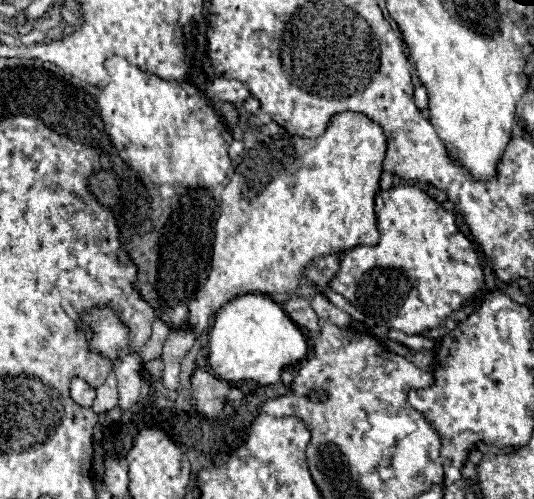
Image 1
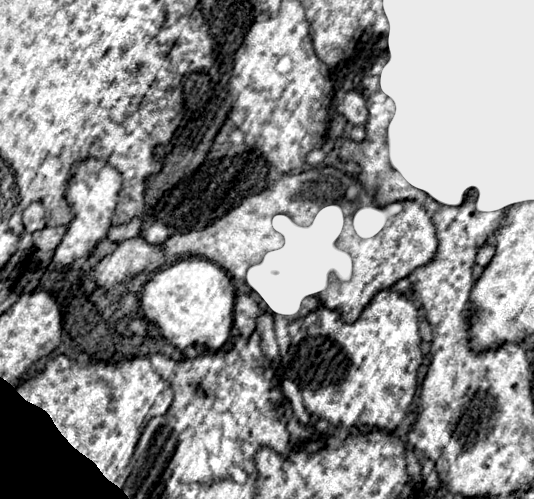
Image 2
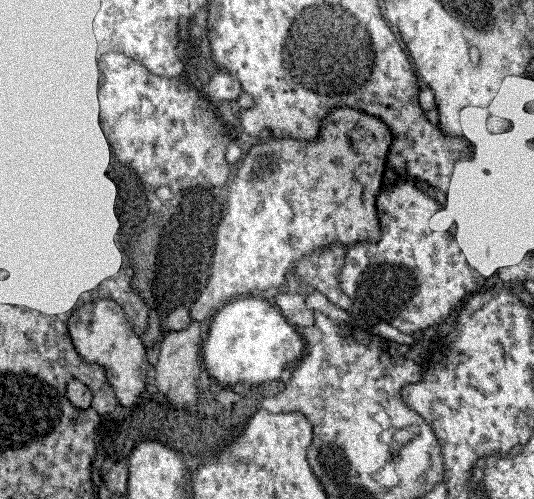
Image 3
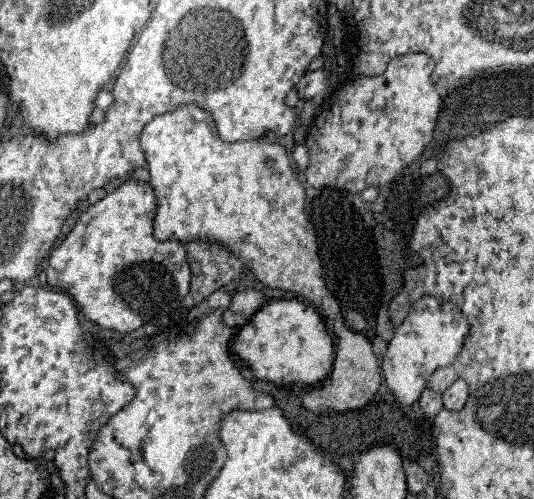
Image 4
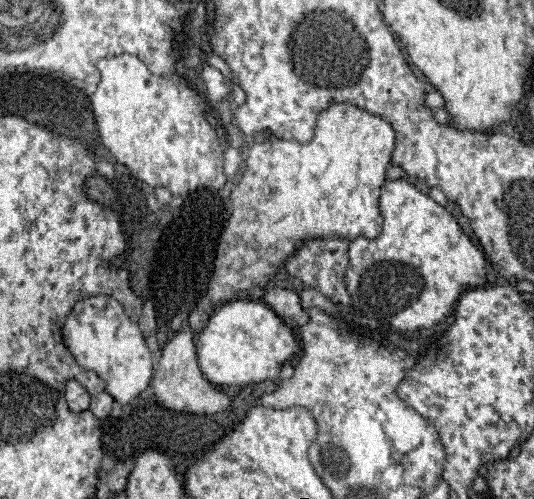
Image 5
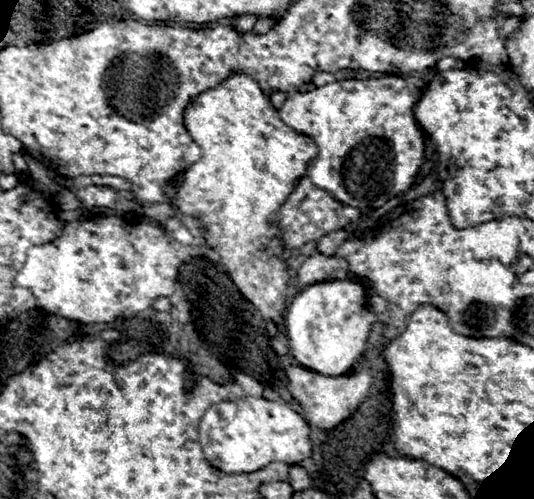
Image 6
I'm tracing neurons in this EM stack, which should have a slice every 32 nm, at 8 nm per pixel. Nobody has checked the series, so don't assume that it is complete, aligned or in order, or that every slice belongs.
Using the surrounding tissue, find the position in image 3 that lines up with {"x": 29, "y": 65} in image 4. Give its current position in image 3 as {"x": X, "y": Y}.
{"x": 504, "y": 65}

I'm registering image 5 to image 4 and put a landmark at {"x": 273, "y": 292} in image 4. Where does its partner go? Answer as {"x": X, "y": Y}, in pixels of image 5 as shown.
{"x": 260, "y": 292}

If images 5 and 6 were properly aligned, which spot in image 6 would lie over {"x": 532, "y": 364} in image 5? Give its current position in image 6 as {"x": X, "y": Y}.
{"x": 514, "y": 100}

